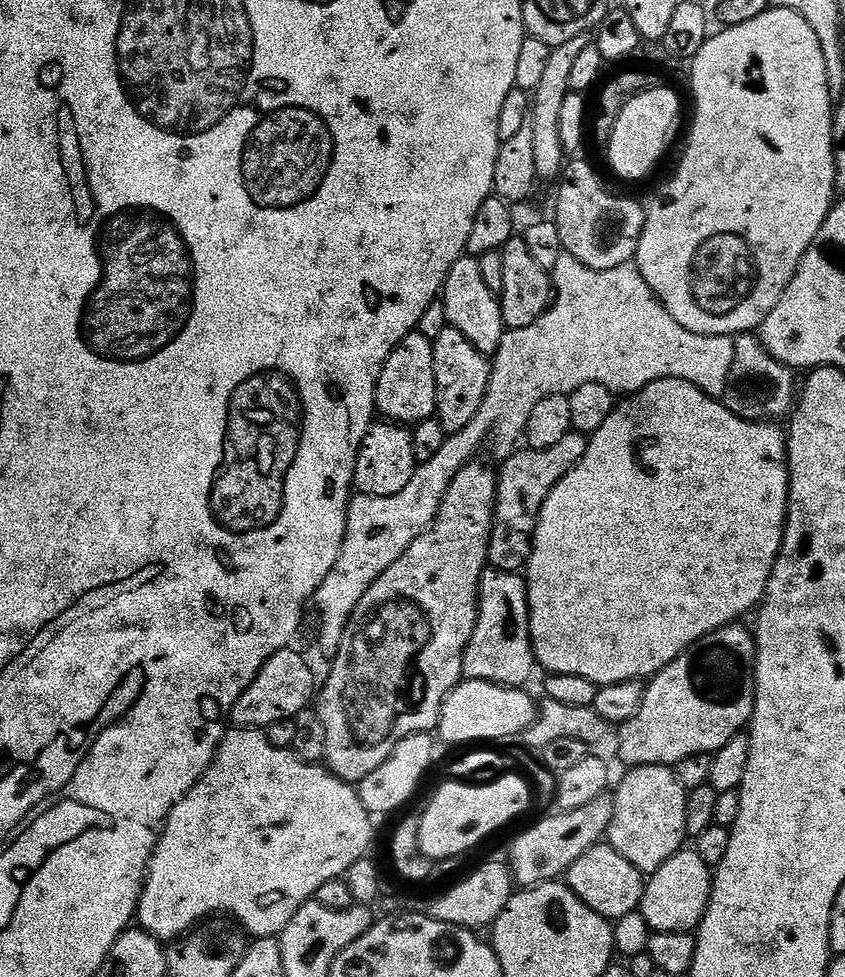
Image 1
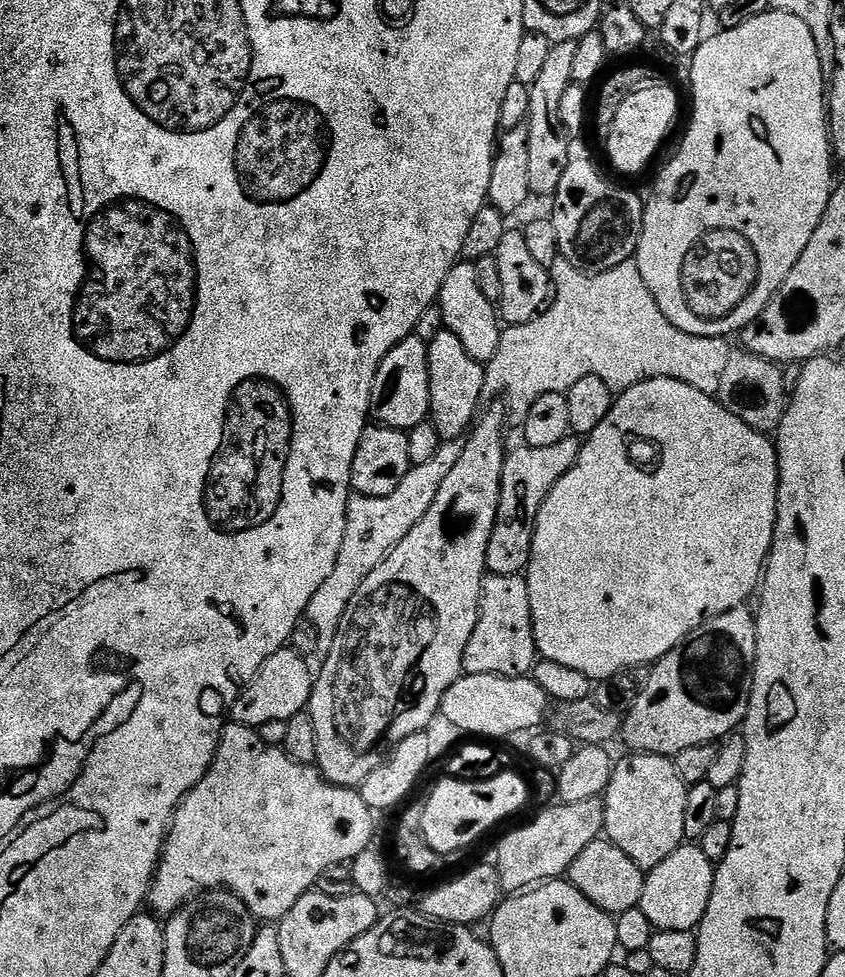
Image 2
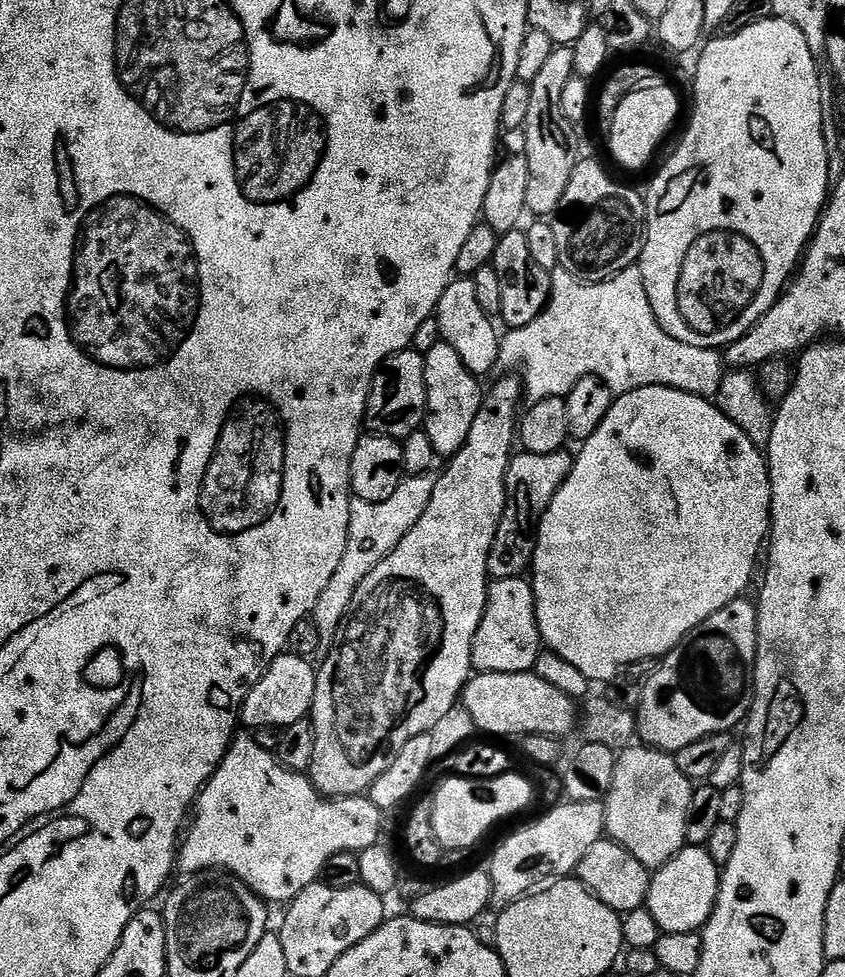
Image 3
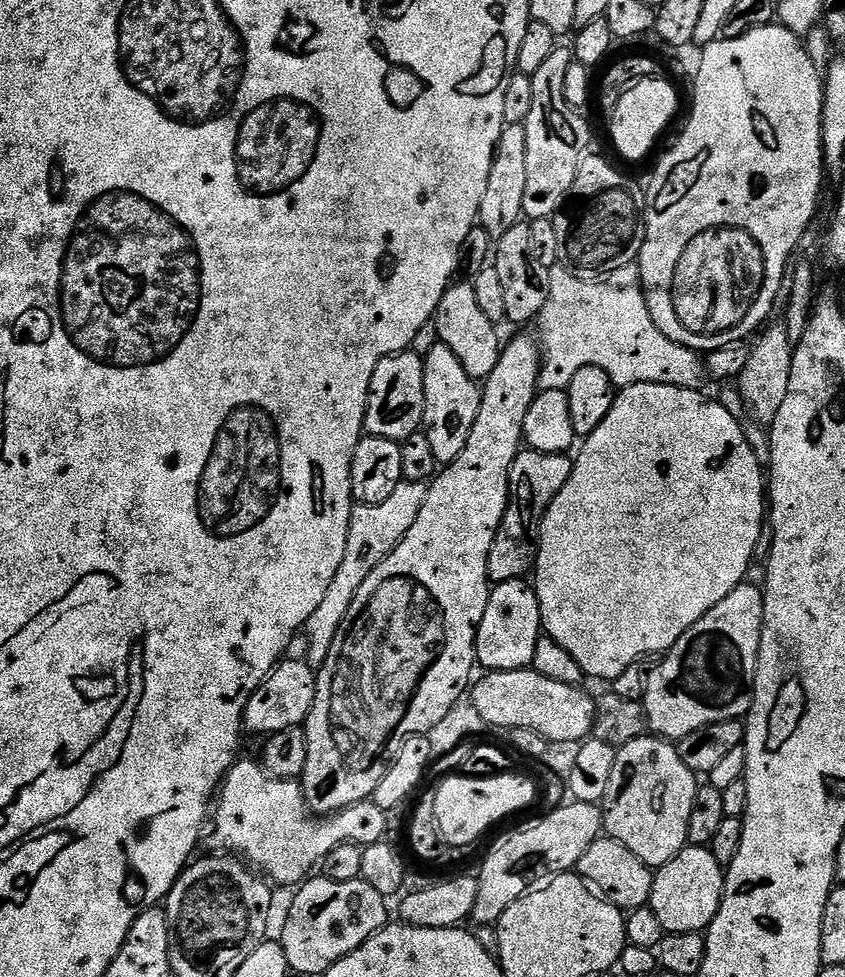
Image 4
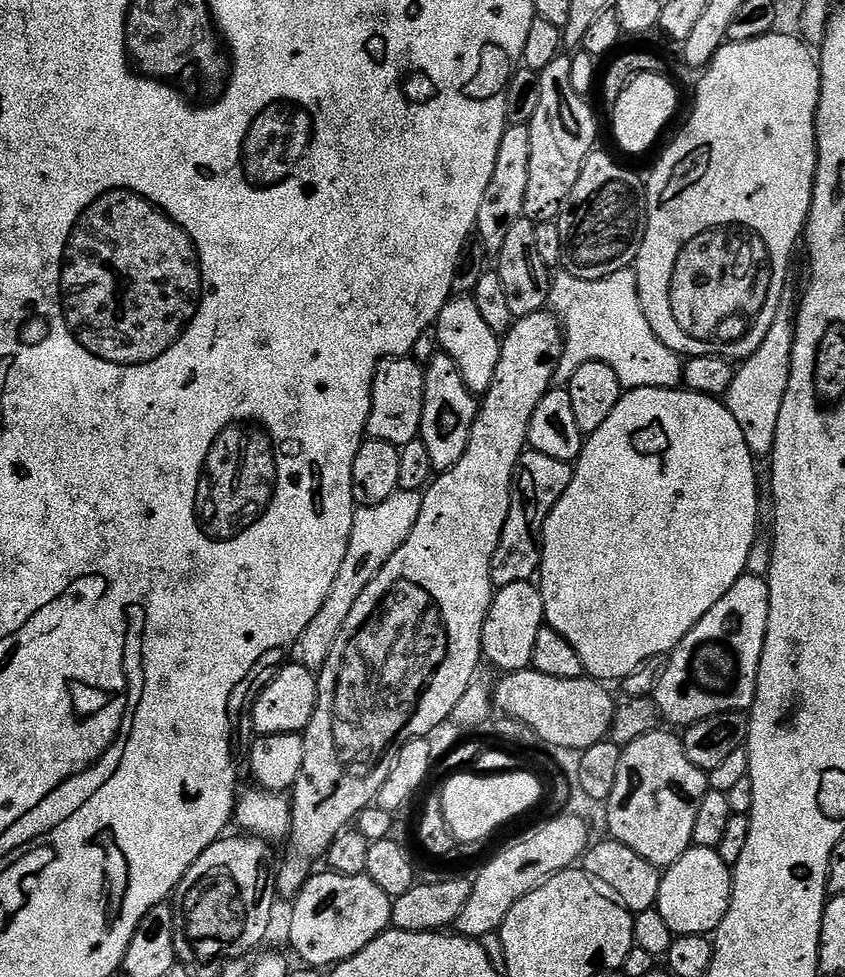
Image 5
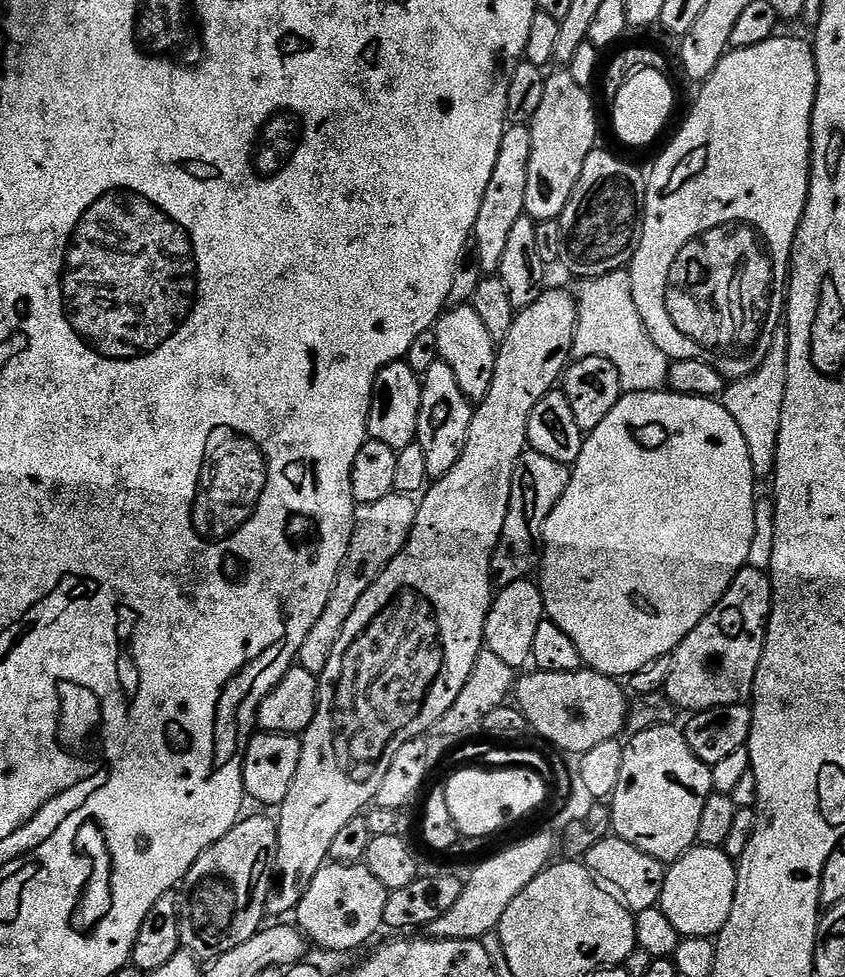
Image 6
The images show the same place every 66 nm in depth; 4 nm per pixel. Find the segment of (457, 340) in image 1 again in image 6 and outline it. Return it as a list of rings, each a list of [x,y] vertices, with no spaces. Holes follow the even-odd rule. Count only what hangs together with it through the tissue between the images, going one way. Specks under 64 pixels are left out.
[[[436,360],[430,370],[422,373],[422,406],[418,410],[418,430],[416,443],[426,450],[426,470],[433,481],[438,481],[446,475],[458,462],[462,450],[466,446],[466,438],[470,434],[470,422],[474,405],[466,399],[462,390],[458,390],[458,381],[450,371],[446,362]]]

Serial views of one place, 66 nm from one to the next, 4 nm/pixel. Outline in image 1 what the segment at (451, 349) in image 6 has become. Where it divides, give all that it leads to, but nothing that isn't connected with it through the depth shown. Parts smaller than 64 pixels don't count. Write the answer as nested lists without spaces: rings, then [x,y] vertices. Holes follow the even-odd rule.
[[[465,254],[458,262],[454,262],[444,283],[442,303],[451,327],[462,330],[462,334],[466,334],[470,342],[474,342],[479,352],[495,354],[506,329],[497,293],[492,292],[490,286],[486,286],[486,281],[482,278],[482,266],[477,257]]]

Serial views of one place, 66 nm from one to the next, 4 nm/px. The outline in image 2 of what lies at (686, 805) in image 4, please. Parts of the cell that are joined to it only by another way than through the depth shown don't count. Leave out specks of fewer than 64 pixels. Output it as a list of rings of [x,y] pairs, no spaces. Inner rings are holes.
[[[628,754],[612,770],[610,786],[603,794],[603,835],[622,854],[626,854],[642,869],[650,870],[685,843],[686,794],[689,785],[678,778],[675,763],[666,756]]]

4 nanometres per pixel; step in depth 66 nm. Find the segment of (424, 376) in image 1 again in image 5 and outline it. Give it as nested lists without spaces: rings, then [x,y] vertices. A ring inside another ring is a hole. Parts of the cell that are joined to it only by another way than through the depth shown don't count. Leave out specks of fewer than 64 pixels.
[[[411,355],[389,356],[381,360],[376,368],[372,383],[372,405],[366,429],[367,435],[374,440],[390,442],[394,445],[405,444],[417,439],[422,422],[424,405],[424,368]]]

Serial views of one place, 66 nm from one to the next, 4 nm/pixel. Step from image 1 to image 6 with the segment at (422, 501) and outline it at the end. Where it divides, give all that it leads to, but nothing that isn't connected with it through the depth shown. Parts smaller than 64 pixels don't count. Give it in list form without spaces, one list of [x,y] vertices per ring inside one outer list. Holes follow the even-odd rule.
[[[621,270],[584,278],[574,288],[576,298],[576,333],[572,343],[572,356],[575,359],[582,358],[606,358],[614,362],[614,366],[620,375],[620,386],[624,392],[658,392],[665,387],[668,380],[669,359],[658,346],[648,337],[646,326],[638,314],[638,306],[634,306],[634,290],[632,289],[631,271]],[[393,494],[381,498],[379,502],[361,504],[356,510],[356,524],[352,527],[352,537],[346,558],[336,575],[334,590],[330,594],[330,602],[326,602],[326,610],[322,610],[318,622],[310,626],[310,634],[306,634],[306,642],[302,642],[302,650],[298,657],[299,667],[310,670],[310,674],[320,677],[326,670],[326,662],[330,662],[330,654],[334,654],[334,642],[338,642],[338,634],[342,634],[342,626],[346,626],[346,618],[350,618],[354,606],[358,606],[358,598],[370,590],[370,586],[386,570],[390,561],[406,546],[412,528],[416,524],[418,504],[413,497]]]

